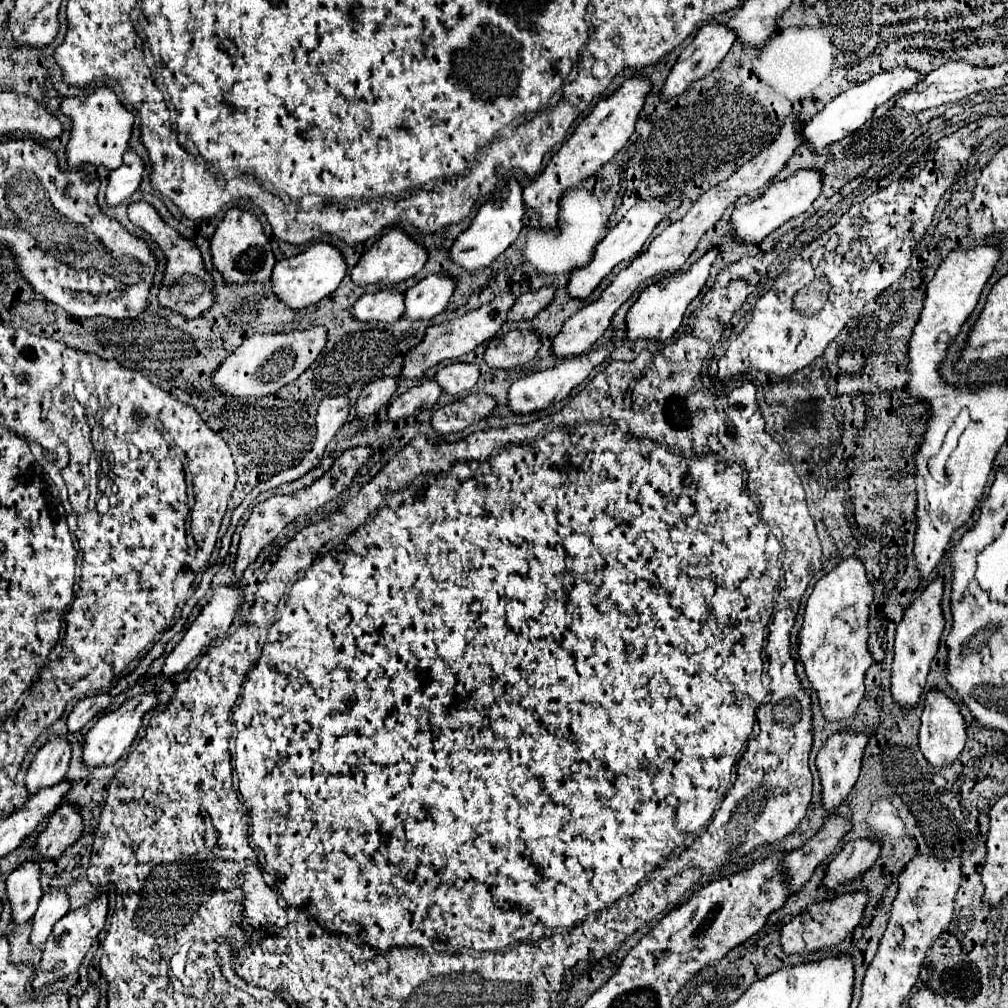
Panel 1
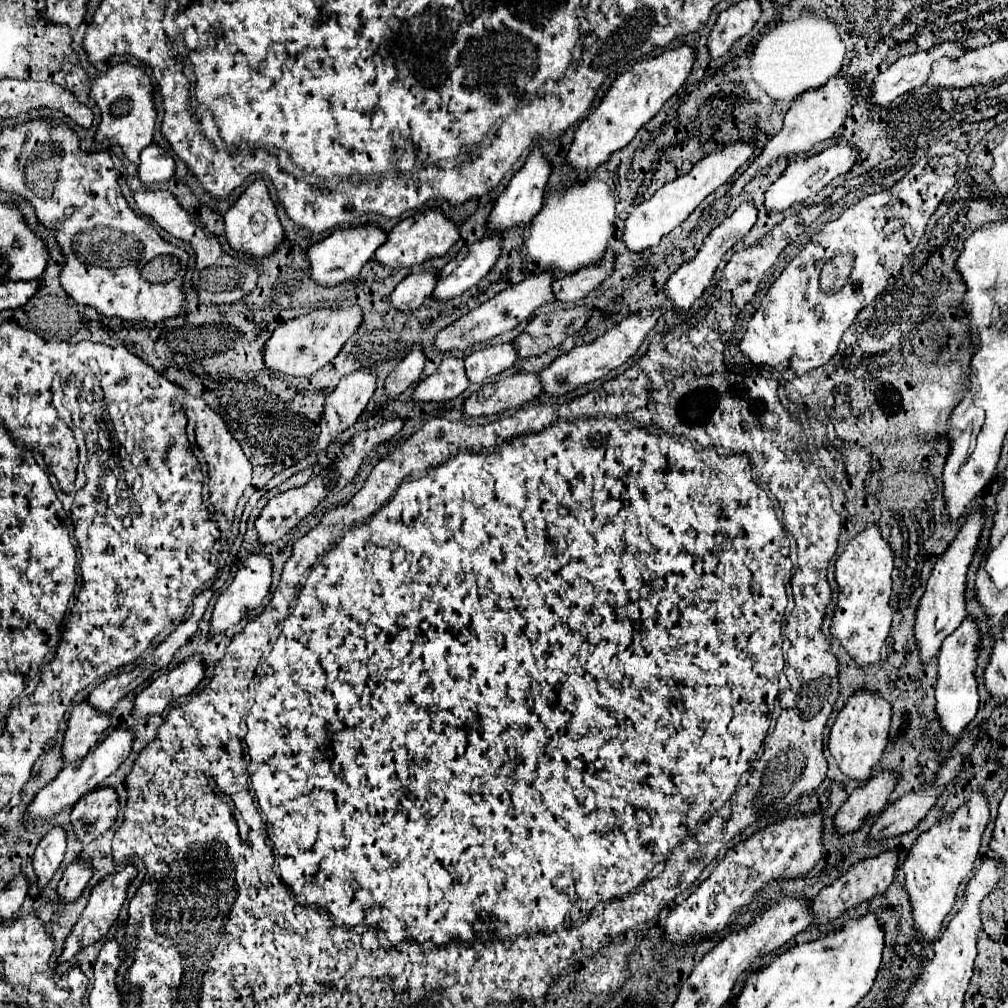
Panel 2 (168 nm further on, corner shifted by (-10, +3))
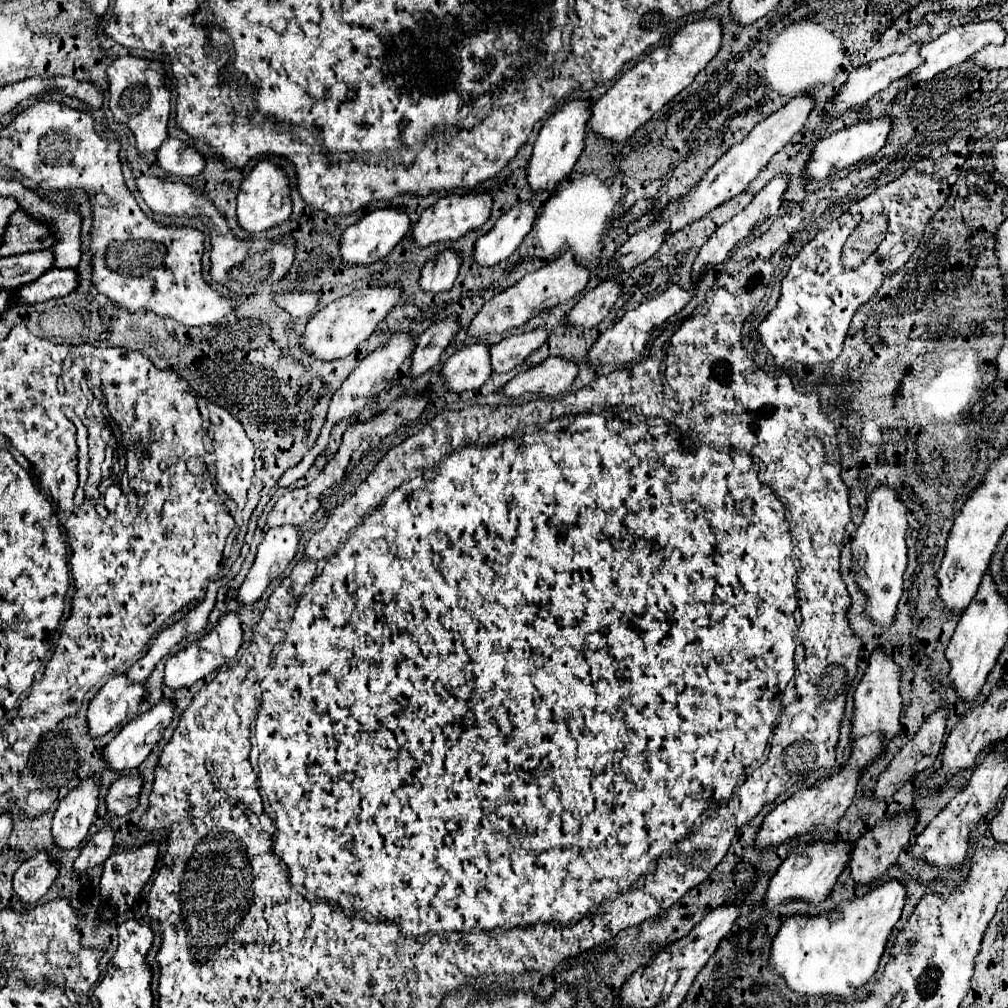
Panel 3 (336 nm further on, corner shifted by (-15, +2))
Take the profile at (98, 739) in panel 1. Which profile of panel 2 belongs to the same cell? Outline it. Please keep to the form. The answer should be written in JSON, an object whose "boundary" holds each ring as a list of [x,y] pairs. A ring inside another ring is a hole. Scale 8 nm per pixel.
{"boundary":[[[202,656],[186,658],[174,670],[158,676],[148,688],[136,694],[132,718],[148,718],[162,714],[164,708],[188,696],[202,678],[204,678]]]}

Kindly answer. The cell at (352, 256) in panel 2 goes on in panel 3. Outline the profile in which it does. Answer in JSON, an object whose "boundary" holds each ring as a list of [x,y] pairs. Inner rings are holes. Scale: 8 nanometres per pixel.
{"boundary":[[[403,207],[373,209],[359,223],[351,225],[341,235],[341,249],[339,251],[341,251],[341,257],[345,263],[371,265],[371,263],[383,259],[407,233],[409,233],[409,213]]]}

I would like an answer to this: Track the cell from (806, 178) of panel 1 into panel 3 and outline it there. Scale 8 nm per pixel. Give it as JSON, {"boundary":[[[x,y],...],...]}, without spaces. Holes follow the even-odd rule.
{"boundary":[[[879,115],[875,119],[861,119],[859,123],[851,125],[851,127],[845,127],[841,131],[835,131],[827,137],[823,137],[815,149],[813,149],[813,155],[811,155],[811,161],[807,163],[805,167],[805,177],[807,179],[817,179],[817,181],[823,181],[827,179],[829,175],[833,175],[835,171],[841,171],[843,167],[851,167],[855,163],[859,163],[861,159],[869,157],[869,155],[875,155],[887,141],[887,135],[891,131],[891,123],[893,119],[889,115]]]}

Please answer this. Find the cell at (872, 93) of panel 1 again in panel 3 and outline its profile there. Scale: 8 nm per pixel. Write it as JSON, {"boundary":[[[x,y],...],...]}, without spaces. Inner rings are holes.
{"boundary":[[[983,21],[983,23],[967,23],[967,25],[961,25],[961,27],[953,27],[949,31],[945,31],[941,37],[937,37],[935,41],[929,41],[921,47],[921,57],[925,59],[925,63],[921,67],[917,67],[909,77],[913,79],[913,83],[919,83],[919,81],[927,81],[931,77],[935,77],[937,73],[953,67],[953,65],[959,65],[963,63],[965,59],[973,57],[975,53],[979,53],[985,45],[989,43],[997,43],[997,45],[1003,45],[1005,43],[1005,37],[1007,37],[1007,31],[1003,29],[1001,23],[997,21]]]}

